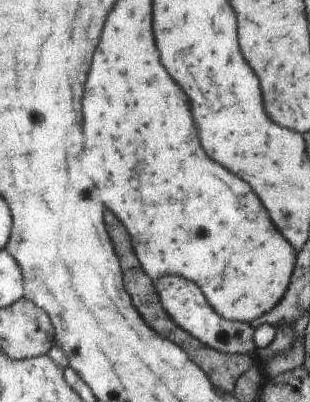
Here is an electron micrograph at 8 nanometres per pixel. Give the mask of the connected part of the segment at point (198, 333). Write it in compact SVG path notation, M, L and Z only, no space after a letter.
M164 275L156 280L160 300L172 318L188 332L199 338L205 345L226 354L249 354L255 347L254 329L245 322L233 321L222 316L208 300L202 287L183 276Z

